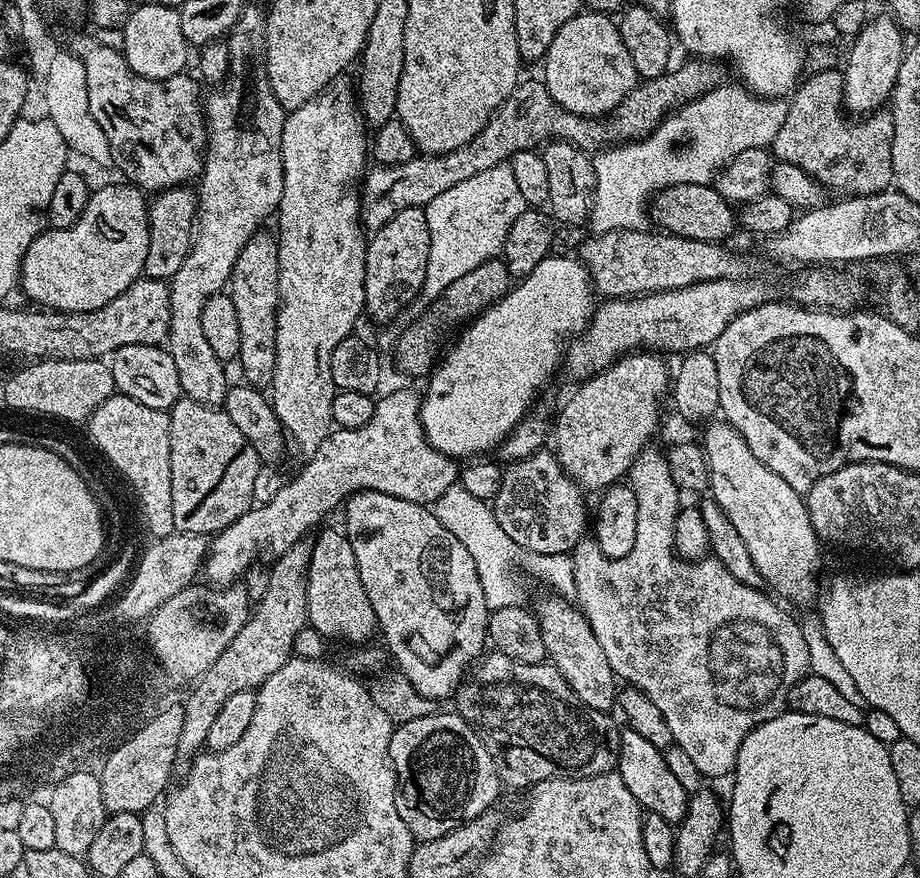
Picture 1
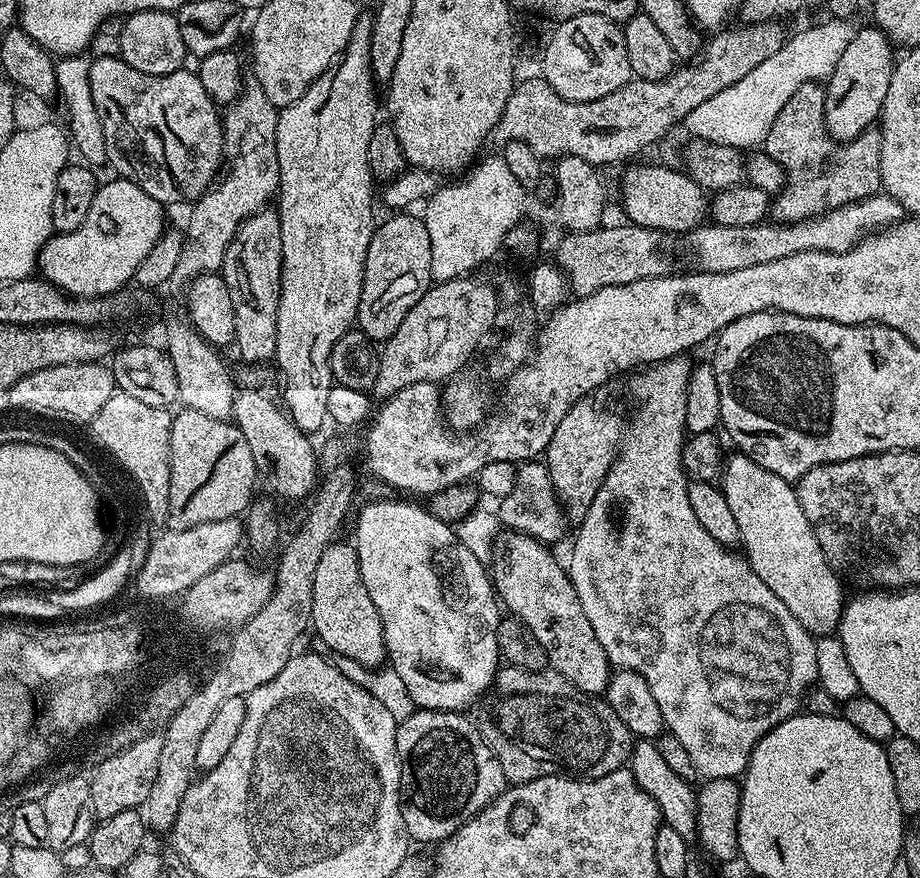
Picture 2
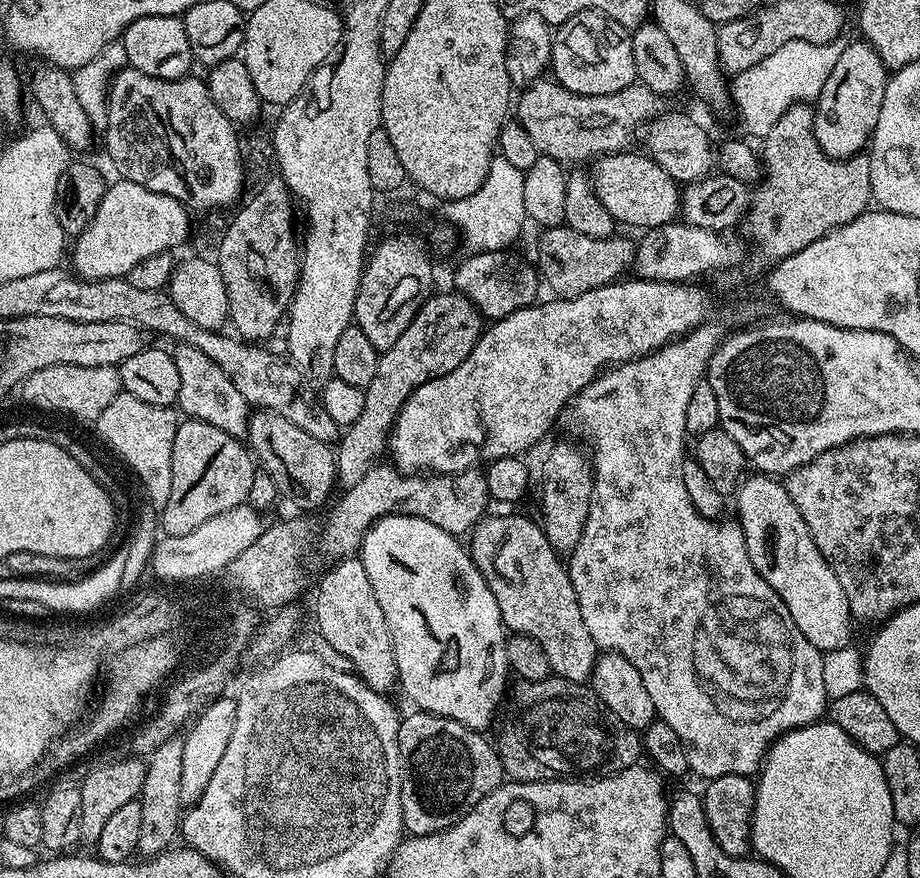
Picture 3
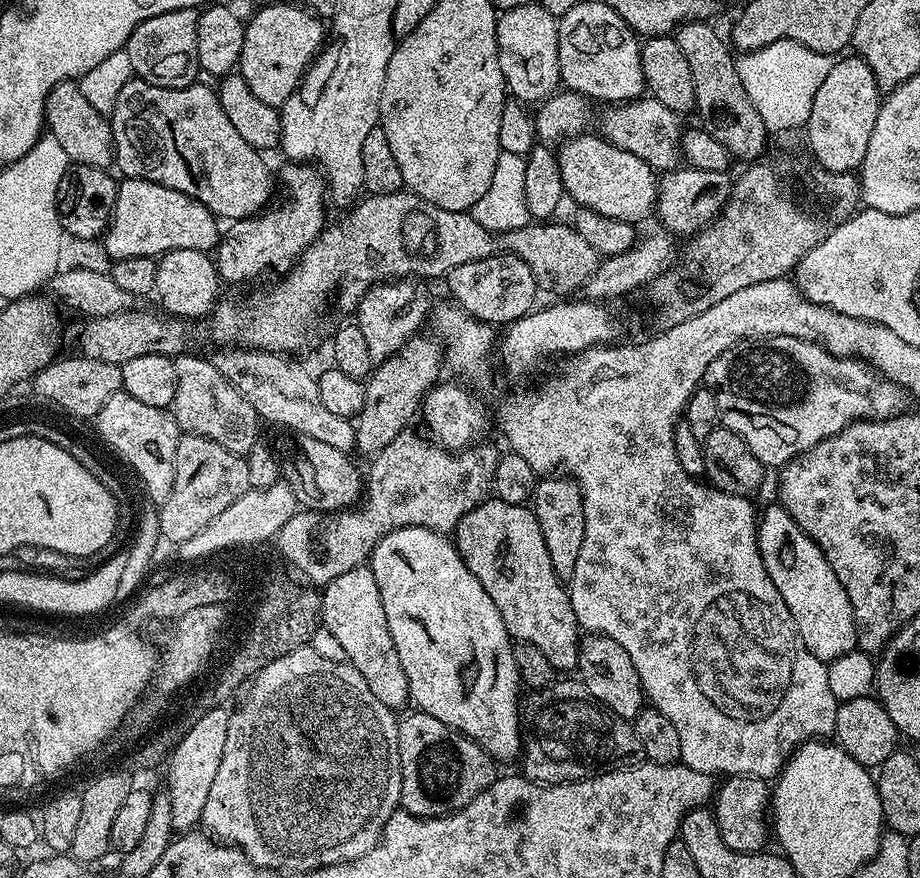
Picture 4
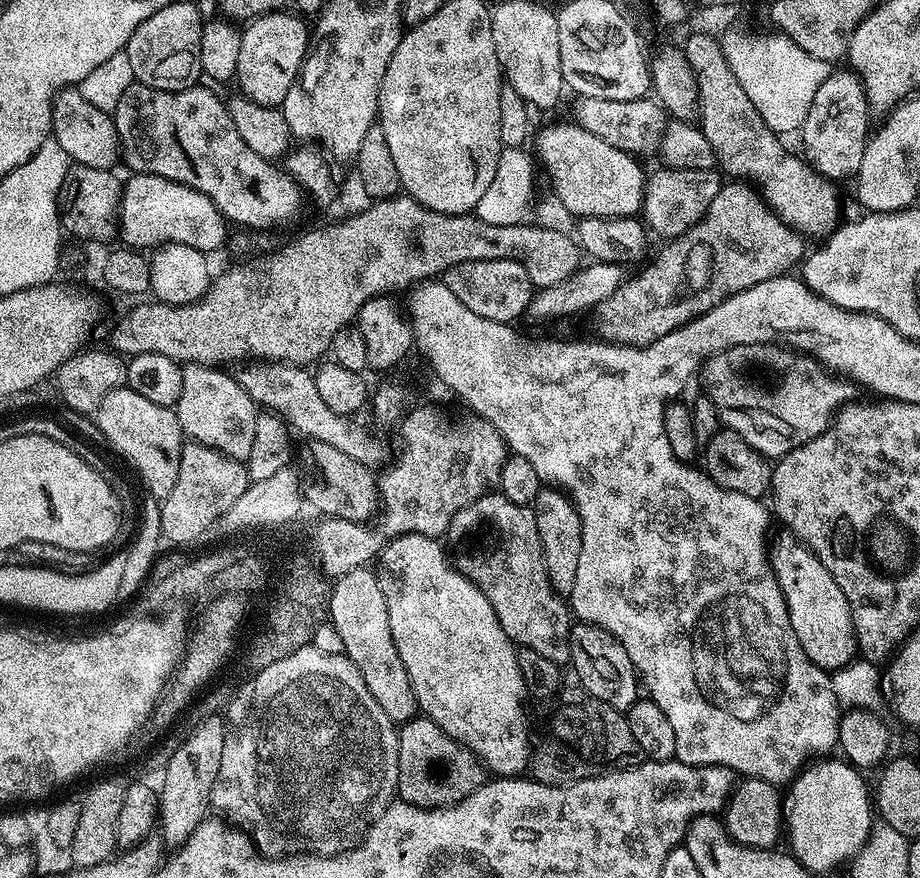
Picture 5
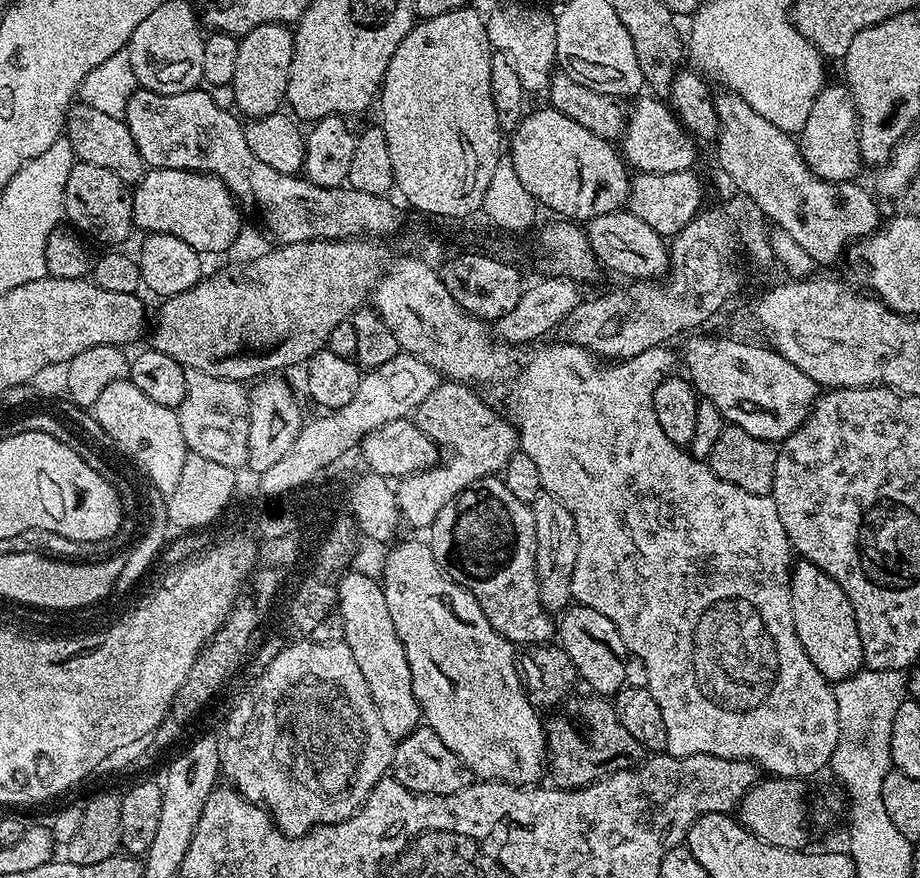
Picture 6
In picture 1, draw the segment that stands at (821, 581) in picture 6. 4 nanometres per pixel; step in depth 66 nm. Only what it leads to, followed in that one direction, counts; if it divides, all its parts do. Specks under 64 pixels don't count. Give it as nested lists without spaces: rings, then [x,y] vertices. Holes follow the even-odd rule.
[[[726,422],[716,423],[709,423],[703,429],[702,439],[711,499],[716,500],[726,518],[734,522],[765,585],[777,597],[785,596],[796,604],[808,604],[813,599],[813,603],[818,596],[816,574],[820,570],[822,541],[810,522],[805,497],[778,478],[770,466],[762,466],[738,430]]]

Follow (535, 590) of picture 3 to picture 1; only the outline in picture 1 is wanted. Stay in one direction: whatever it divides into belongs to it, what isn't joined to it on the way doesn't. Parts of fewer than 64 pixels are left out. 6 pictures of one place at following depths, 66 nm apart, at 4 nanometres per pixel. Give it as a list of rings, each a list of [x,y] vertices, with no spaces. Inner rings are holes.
[[[552,598],[556,600],[544,600],[534,608],[536,621],[542,630],[542,642],[546,642],[548,660],[560,671],[562,678],[574,690],[574,694],[590,710],[611,713],[618,704],[618,677],[610,666],[610,658],[606,658],[606,653],[602,651],[602,646],[598,643],[598,638],[594,638],[594,630],[590,622],[585,618],[583,612],[575,603],[564,598]]]

